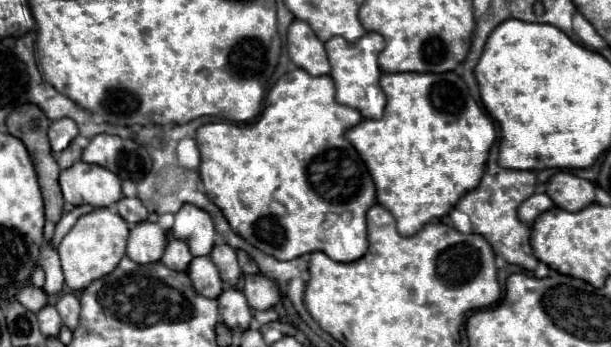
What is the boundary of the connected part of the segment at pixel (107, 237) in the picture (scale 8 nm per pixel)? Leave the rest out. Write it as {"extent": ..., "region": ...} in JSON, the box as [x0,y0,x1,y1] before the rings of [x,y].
{"extent":[57,207,129,291],"region":[[[101,207],[79,217],[79,221],[63,237],[57,249],[65,273],[65,285],[71,287],[73,291],[81,291],[89,287],[95,279],[109,275],[125,255],[127,237],[129,237],[129,223],[109,207]]]}

